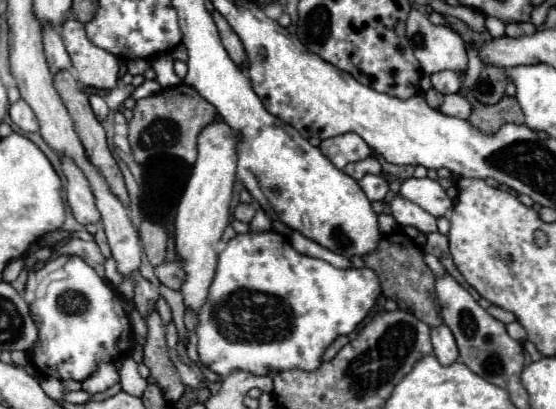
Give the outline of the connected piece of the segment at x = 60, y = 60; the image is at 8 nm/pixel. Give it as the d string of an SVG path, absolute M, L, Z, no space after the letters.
M49 23L43 25L43 47L45 47L45 57L51 73L57 73L61 69L71 69L71 59L61 41L59 27L53 27Z

